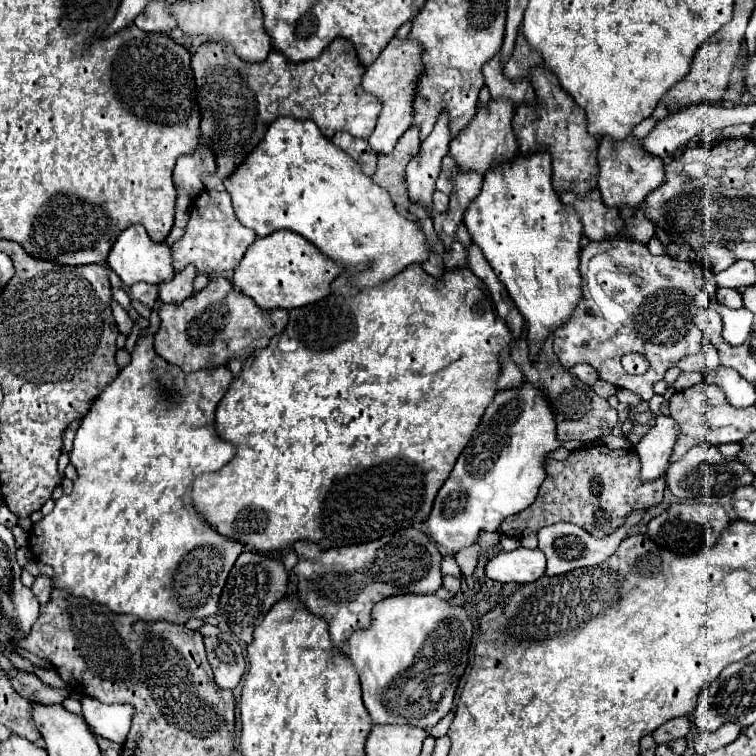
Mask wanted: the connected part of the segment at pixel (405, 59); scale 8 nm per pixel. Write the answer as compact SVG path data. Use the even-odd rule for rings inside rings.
M392 38L388 46L382 50L378 60L366 68L364 78L362 78L362 88L364 92L376 96L382 104L382 112L378 116L378 124L368 138L368 144L376 154L390 154L398 142L398 138L410 128L412 122L412 98L416 90L416 78L420 76L422 62L420 62L422 48L414 40L398 40Z

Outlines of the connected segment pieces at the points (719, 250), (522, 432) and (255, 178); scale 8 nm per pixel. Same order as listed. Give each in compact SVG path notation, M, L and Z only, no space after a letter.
M712 242L704 246L704 250L700 252L700 260L714 272L722 272L736 262L736 258L732 258L732 254L728 254L724 246L718 246Z
M534 386L502 390L462 450L452 474L436 494L432 512L426 520L428 536L446 554L474 546L480 532L498 532L504 518L528 508L544 480L546 454L562 446L569 451L585 446L579 441L556 442L556 424L552 412Z
M290 116L274 120L268 126L264 140L226 180L226 190L232 196L236 218L258 236L268 236L276 230L292 230L312 242L324 256L342 266L346 272L364 264L366 270L352 276L352 284L360 290L394 278L406 266L428 260L430 254L424 232L414 222L398 214L390 194L362 174L360 166L346 152L324 138L312 120L296 120Z

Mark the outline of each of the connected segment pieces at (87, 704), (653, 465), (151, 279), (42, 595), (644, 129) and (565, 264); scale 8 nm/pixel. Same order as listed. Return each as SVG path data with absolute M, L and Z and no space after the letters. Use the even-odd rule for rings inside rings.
M82 698L82 710L84 718L90 724L90 728L118 744L124 744L124 738L128 738L128 730L132 726L132 706L124 704L102 704L94 698Z
M652 396L650 410L656 412L656 424L654 428L634 446L642 470L640 470L640 482L654 482L656 478L666 474L666 468L670 464L672 448L676 444L678 436L678 424L672 418L666 418L660 414L660 404L664 402L662 396Z
M136 224L126 228L118 240L114 242L110 254L108 254L108 266L120 276L124 286L132 286L136 282L148 282L148 284L160 284L160 282L170 282L174 278L172 270L172 256L170 248L166 244L156 244L148 238L144 226Z
M38 576L36 582L32 584L32 592L36 594L36 598L38 598L40 604L48 602L48 598L52 594L52 580L48 576Z
M649 117L645 120L643 120L640 124L638 124L634 129L632 134L637 138L644 138L644 136L647 136L650 130L658 124L658 120L655 120L652 117Z
M544 152L530 154L530 156L516 156L510 164L496 166L484 174L484 184L480 196L468 206L464 214L464 226L470 232L472 242L482 250L484 258L496 272L498 280L506 286L512 302L516 304L518 312L528 322L528 346L530 358L536 358L546 342L546 338L556 332L556 328L564 326L580 298L582 298L582 278L580 278L580 238L582 238L582 224L574 214L572 206L564 206L552 188L552 170L550 170L550 156Z

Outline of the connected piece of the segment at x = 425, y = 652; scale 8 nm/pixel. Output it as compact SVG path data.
M396 596L382 600L372 608L372 626L354 632L348 640L348 658L352 660L360 684L364 706L374 724L408 724L430 730L444 718L454 704L456 686L468 664L468 648L472 640L472 620L462 606L450 606L446 600L428 596Z

